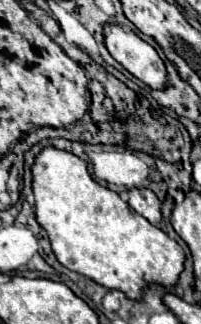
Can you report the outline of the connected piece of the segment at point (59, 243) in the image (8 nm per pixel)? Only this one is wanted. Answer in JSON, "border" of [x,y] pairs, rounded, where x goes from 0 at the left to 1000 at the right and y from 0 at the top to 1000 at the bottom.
{"border":[[[234,451],[174,481],[174,506],[154,519],[164,531],[164,599],[174,599],[174,660],[184,685],[224,704],[254,765],[284,790],[284,802],[343,827],[373,833],[483,877],[522,889],[572,889],[622,901],[652,926],[692,926],[711,889],[731,870],[791,870],[811,883],[851,883],[881,870],[891,846],[910,840],[920,778],[910,765],[841,735],[801,704],[731,685],[711,667],[672,660],[632,623],[602,617],[602,605],[502,568],[483,568],[443,525],[433,500],[353,469]]]}

